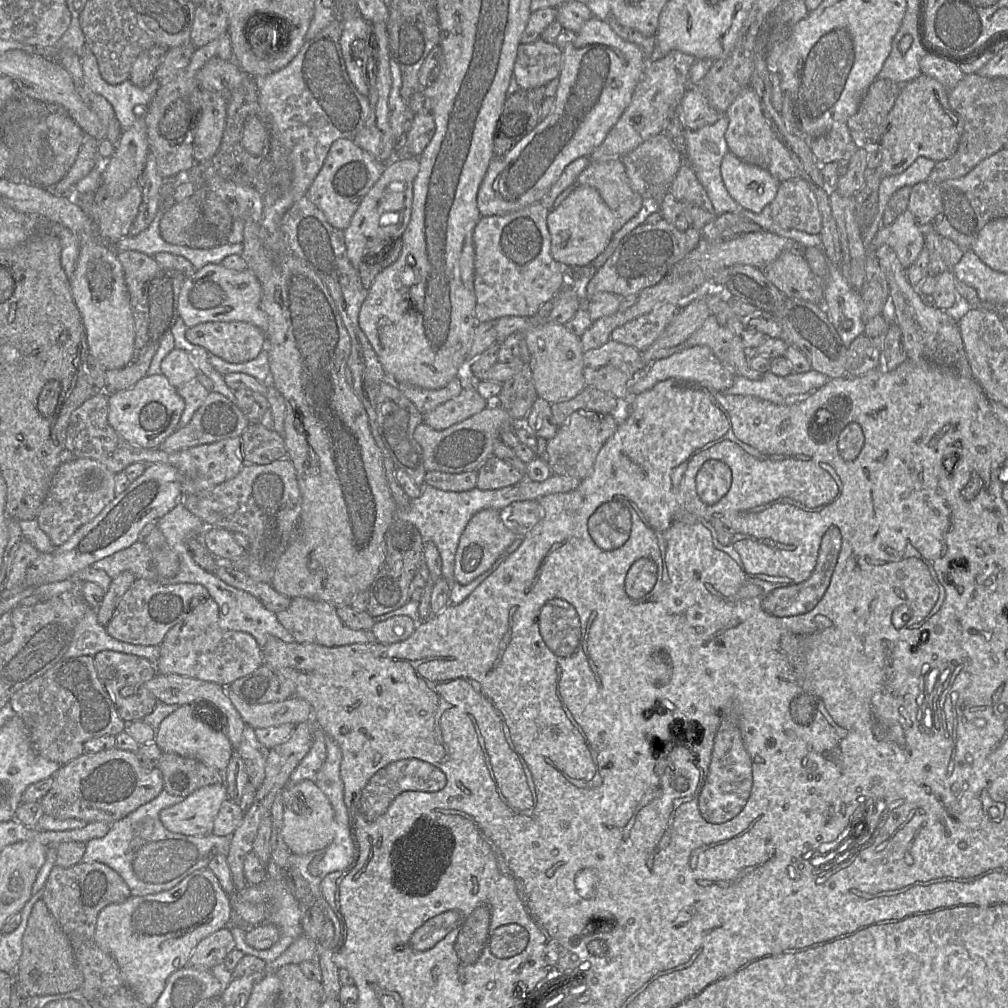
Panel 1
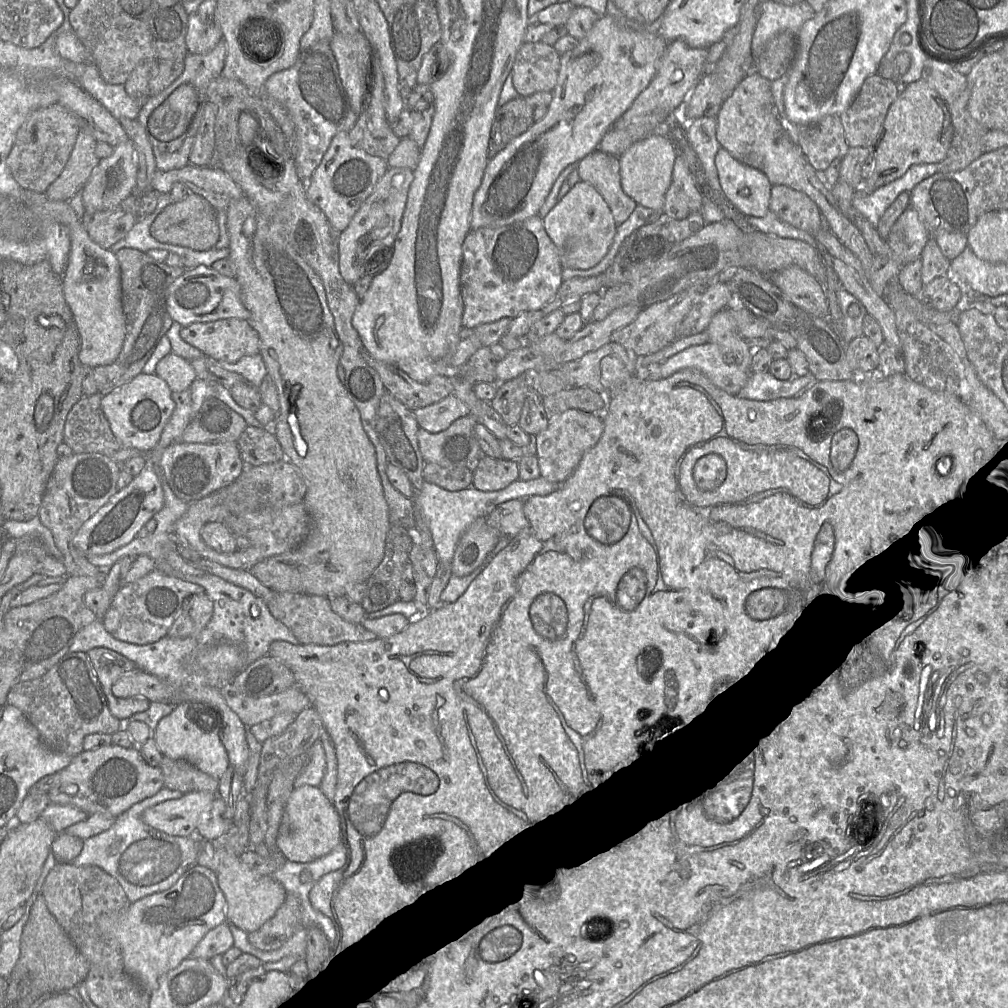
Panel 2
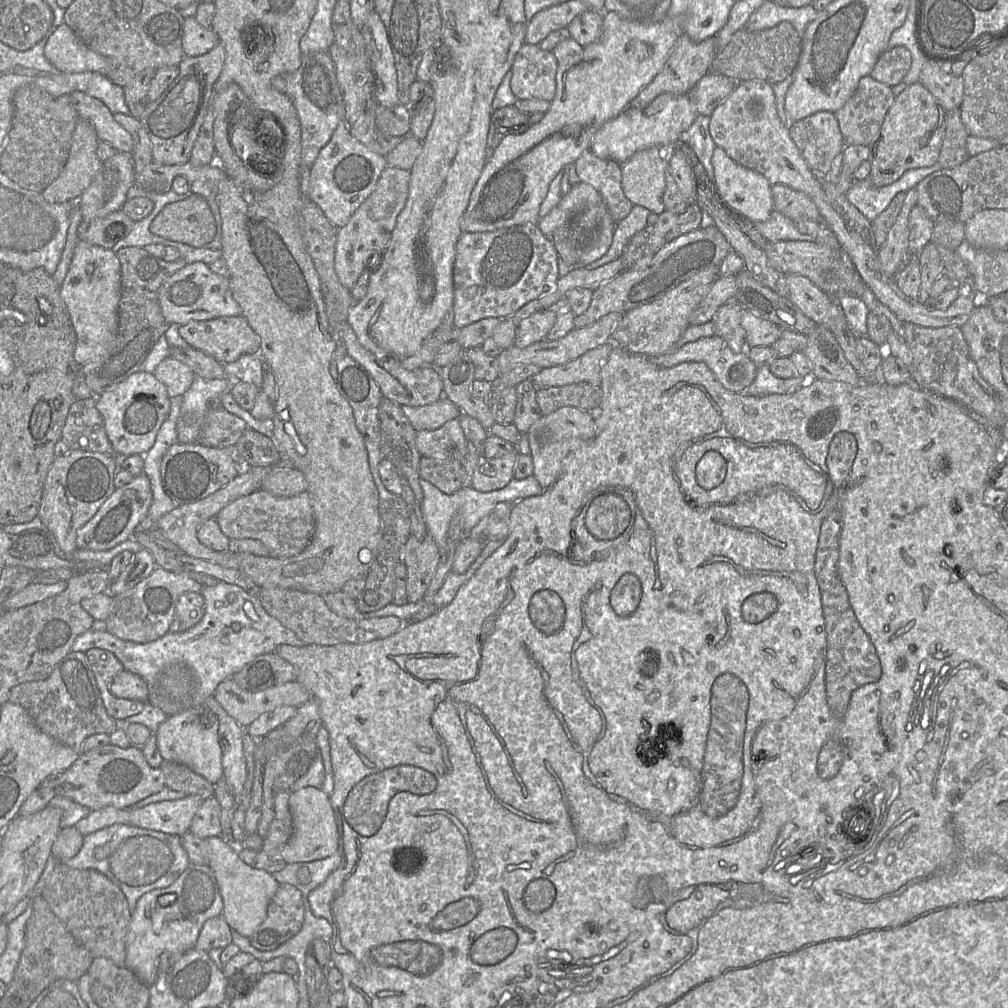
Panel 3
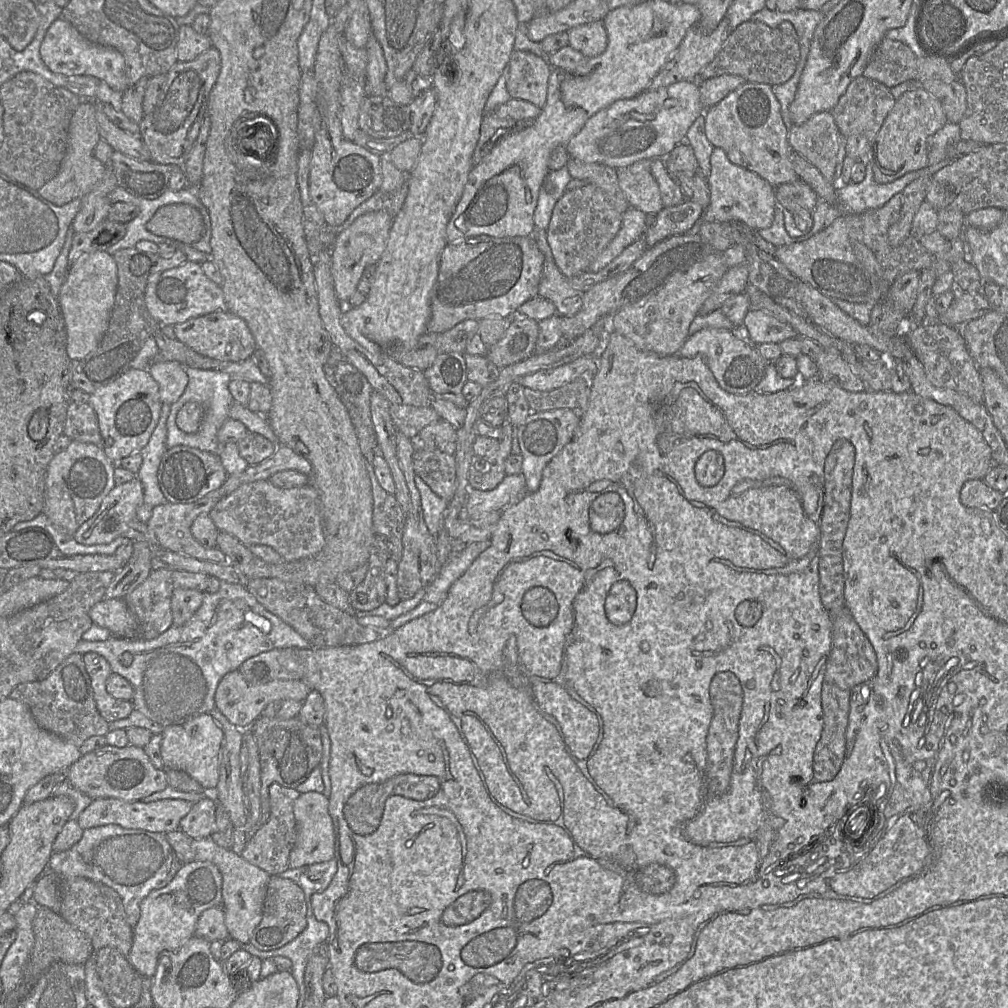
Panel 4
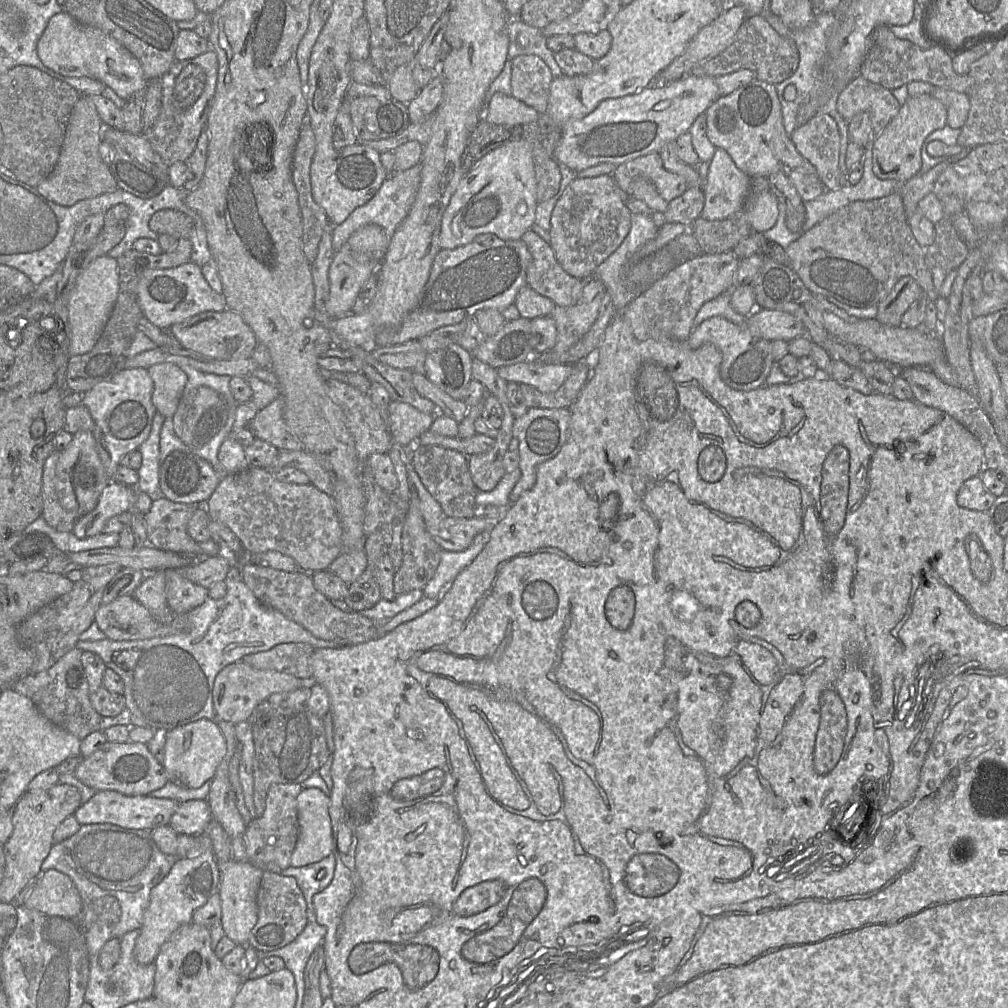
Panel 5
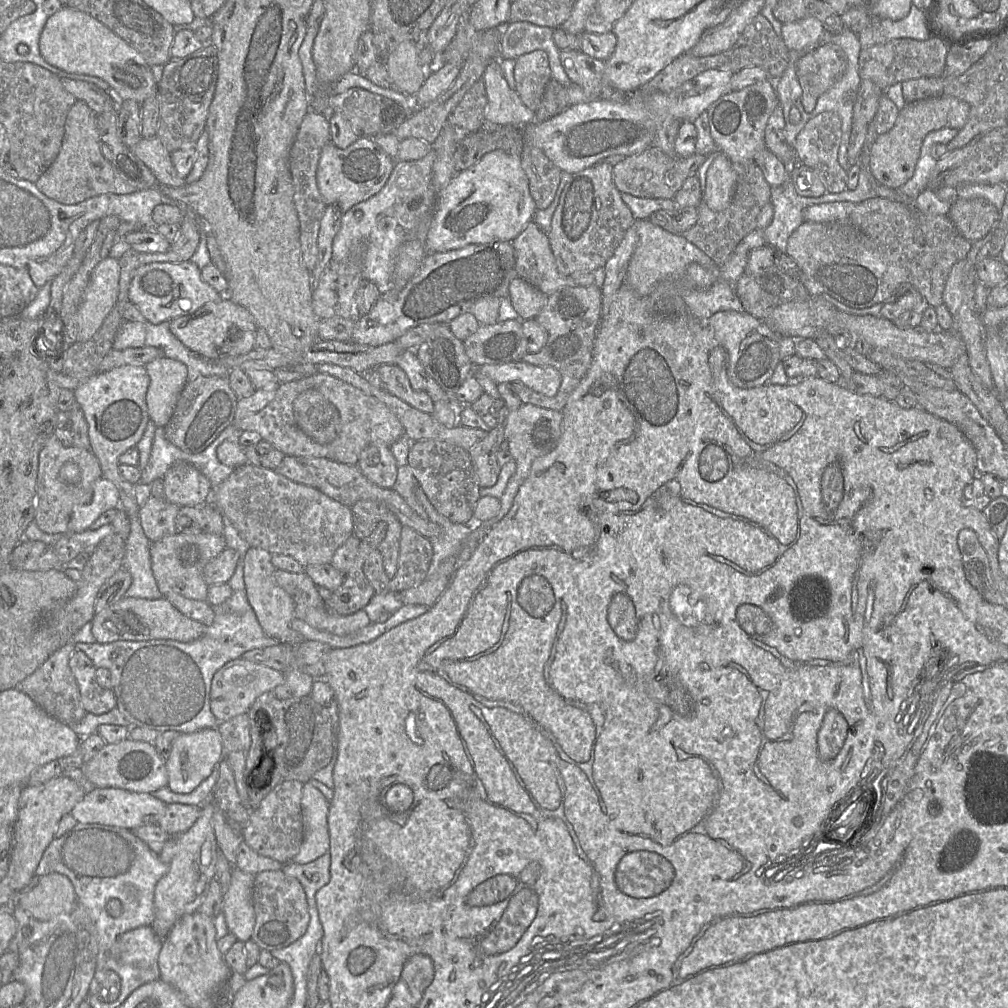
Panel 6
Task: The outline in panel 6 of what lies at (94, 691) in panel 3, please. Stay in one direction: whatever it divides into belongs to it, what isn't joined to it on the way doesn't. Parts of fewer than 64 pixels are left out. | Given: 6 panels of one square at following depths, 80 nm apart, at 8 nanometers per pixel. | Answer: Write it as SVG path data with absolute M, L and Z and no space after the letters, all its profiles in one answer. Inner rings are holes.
M73 642L59 647L42 665L15 687L28 695L48 715L68 726L80 722L87 713L81 704L79 688L69 667L69 658L74 650Z

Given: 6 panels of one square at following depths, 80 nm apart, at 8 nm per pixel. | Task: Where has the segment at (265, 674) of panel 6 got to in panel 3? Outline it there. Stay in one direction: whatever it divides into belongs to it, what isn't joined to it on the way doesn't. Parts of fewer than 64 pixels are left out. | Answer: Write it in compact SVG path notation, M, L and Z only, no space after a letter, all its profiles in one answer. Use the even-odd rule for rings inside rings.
M232 677L219 683L213 696L228 715L245 729L265 712L281 706L299 708L312 698L298 681L250 692L241 688Z

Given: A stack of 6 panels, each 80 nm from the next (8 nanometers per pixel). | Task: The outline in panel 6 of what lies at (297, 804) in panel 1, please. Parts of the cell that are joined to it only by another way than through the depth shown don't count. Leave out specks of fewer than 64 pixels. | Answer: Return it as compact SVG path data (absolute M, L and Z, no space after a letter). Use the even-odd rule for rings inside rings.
M304 783L301 798L304 840L293 862L307 864L329 851L329 806L330 803L318 789L311 783Z

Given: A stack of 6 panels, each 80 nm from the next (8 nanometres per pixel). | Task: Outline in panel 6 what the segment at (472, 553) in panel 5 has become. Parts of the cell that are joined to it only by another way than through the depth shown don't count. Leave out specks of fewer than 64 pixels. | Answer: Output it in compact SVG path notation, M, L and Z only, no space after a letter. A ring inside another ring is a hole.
M420 487L416 488L416 499L423 506L427 520L441 528L441 534L438 537L428 538L433 548L433 557L428 569L429 575L432 575L444 559L454 556L459 551L463 540L474 529L475 523L455 524L450 522L436 511Z

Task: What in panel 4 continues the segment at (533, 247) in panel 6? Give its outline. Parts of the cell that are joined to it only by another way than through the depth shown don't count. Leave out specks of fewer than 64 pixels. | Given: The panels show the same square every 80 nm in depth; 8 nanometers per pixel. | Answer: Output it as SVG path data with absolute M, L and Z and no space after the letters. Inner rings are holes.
M545 258L538 295L552 301L560 316L572 316L581 309L584 292L572 287L554 260Z

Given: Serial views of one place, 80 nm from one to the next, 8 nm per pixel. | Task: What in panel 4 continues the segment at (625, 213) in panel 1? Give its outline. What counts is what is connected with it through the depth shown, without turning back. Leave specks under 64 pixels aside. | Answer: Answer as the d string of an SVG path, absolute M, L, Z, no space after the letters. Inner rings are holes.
M575 158L569 159L567 168L573 178L587 180L589 184L601 188L622 215L629 209L630 204L620 187L615 168L600 163L585 163Z

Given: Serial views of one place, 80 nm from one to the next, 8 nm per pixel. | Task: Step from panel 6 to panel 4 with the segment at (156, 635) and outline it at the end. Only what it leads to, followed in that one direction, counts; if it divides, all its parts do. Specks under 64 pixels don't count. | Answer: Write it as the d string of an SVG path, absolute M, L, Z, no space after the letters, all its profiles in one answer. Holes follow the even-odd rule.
M103 598L91 607L89 616L93 623L106 628L114 636L127 639L139 637L138 621L123 599Z

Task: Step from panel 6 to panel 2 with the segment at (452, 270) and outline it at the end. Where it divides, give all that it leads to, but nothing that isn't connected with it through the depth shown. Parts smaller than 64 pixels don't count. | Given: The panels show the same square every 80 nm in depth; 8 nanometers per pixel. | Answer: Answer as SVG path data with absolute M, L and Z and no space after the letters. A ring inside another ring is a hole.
M539 215L506 226L470 230L463 242L462 251L460 287L464 304L463 327L475 328L503 317L514 318L522 312L538 310L553 298L564 281L559 250L547 234L543 218Z

